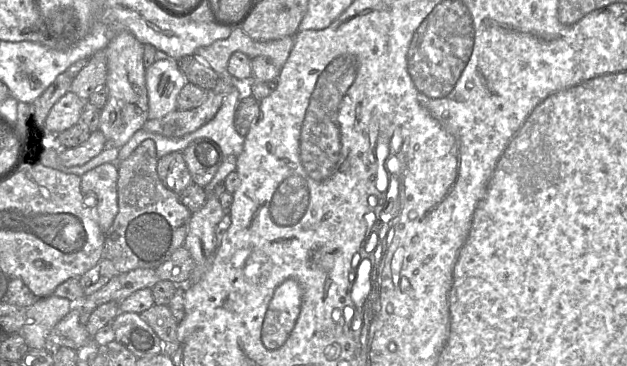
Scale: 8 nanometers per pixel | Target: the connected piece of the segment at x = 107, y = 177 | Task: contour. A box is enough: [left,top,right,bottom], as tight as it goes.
[81,163,118,234]

